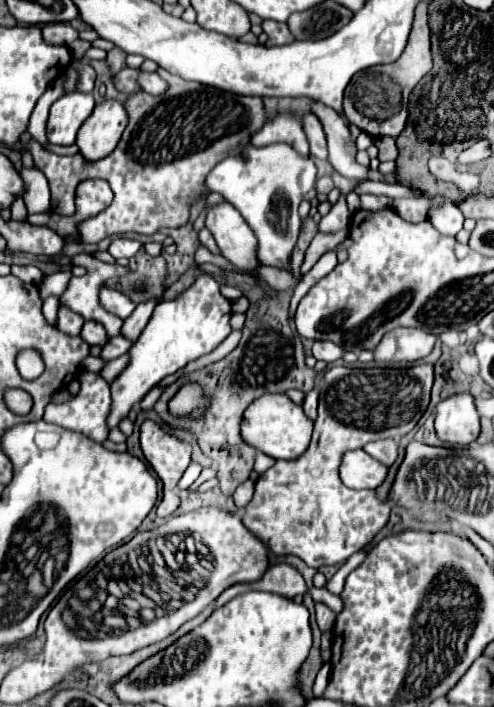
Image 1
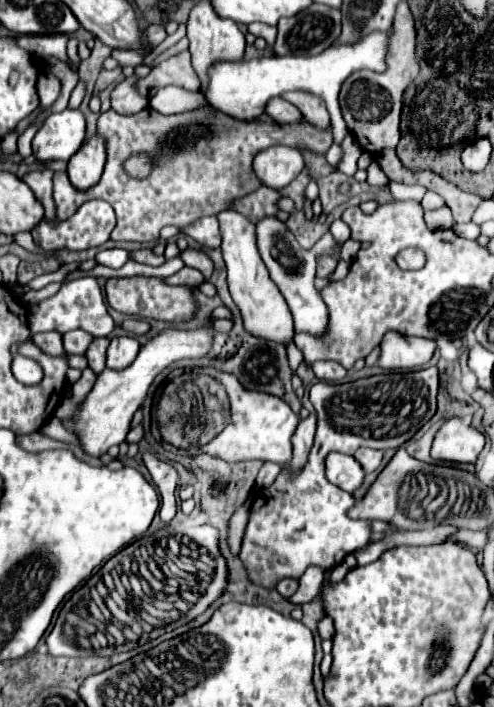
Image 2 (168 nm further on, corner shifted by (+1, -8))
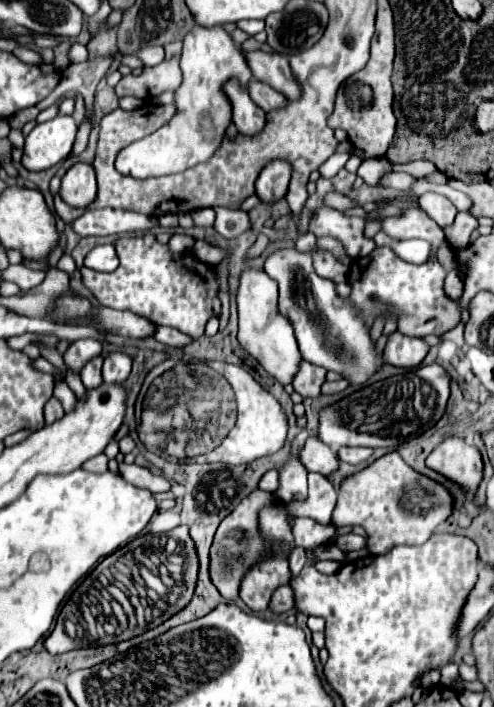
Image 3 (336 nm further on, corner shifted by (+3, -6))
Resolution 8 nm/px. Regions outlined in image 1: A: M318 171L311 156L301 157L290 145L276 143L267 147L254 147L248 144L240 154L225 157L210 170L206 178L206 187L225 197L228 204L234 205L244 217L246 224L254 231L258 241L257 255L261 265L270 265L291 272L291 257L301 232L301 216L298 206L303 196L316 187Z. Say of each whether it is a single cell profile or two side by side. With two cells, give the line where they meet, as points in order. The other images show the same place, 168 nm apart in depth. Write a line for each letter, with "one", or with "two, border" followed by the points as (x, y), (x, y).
A: one

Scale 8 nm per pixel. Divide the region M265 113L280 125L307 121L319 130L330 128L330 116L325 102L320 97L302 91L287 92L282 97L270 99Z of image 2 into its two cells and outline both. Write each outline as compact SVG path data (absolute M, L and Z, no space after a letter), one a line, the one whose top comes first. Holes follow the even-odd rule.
M292 91L284 93L282 98L295 105L301 116L304 117L304 121L307 121L312 127L323 131L330 128L330 116L325 102L320 97L302 91Z
M282 97L270 99L265 113L280 125L299 124L304 121L295 105L288 103Z

